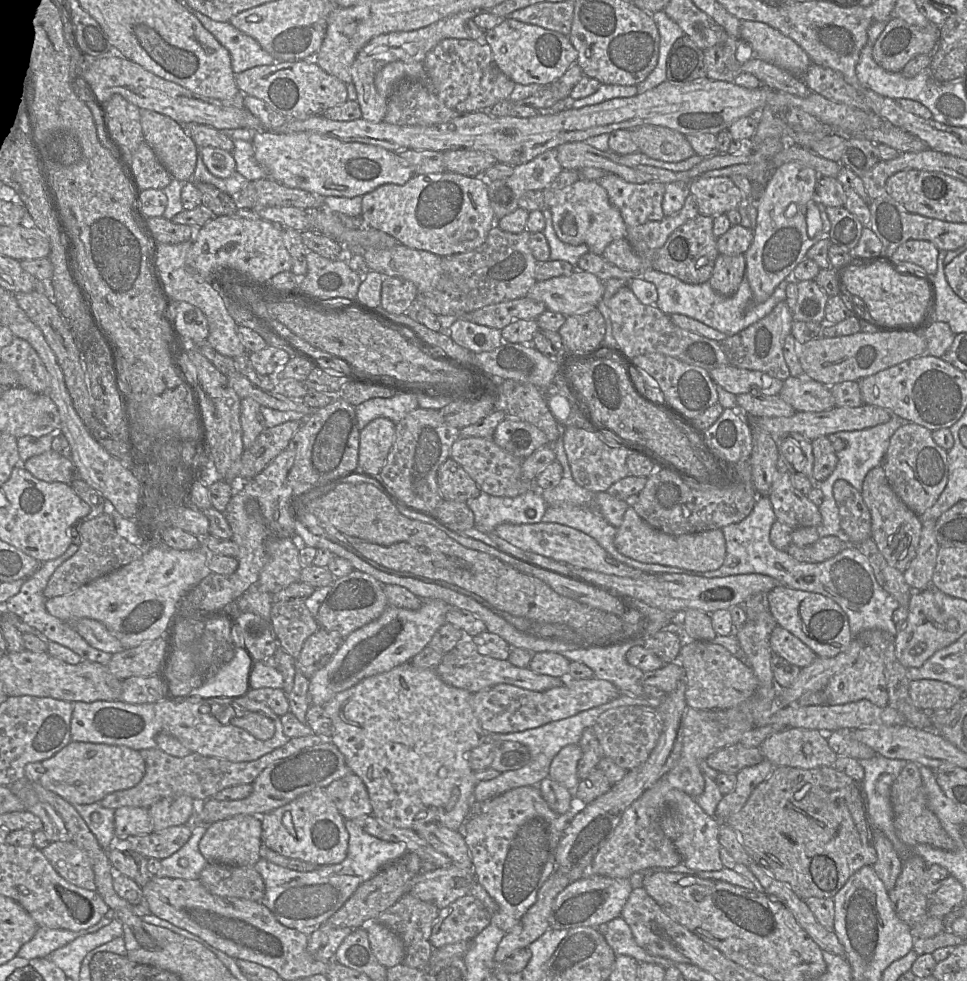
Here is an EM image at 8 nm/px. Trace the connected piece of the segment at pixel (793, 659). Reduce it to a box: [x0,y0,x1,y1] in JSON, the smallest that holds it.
[770,625,817,668]

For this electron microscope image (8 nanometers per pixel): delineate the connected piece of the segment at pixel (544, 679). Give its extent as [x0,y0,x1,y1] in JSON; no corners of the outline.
[435,637,566,693]

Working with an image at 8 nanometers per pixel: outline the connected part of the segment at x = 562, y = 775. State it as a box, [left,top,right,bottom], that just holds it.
[549,744,582,792]

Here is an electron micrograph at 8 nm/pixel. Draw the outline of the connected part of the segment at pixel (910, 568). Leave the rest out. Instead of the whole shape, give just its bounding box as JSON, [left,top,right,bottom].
[903,521,940,592]

